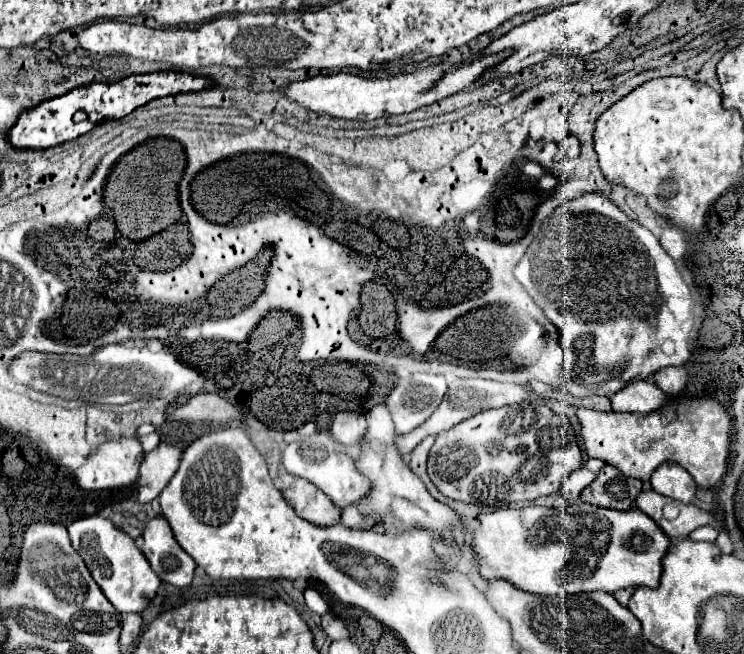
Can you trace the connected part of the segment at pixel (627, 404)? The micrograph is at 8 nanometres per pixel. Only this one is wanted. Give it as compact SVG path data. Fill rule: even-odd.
M634 381L634 383L628 383L628 387L620 389L610 401L614 411L652 413L664 407L664 403L668 403L670 399L672 395L656 387L654 381Z

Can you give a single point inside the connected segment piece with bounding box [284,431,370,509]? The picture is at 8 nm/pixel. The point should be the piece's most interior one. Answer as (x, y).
(318, 458)

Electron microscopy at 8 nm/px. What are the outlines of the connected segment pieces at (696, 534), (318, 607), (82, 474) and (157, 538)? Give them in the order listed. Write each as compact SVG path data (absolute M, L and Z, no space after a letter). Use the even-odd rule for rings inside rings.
M701 526L692 531L690 533L690 539L694 539L694 541L716 541L716 537L718 537L718 531L714 531L714 527L711 526Z
M306 589L304 591L304 599L306 599L308 609L312 609L314 613L318 613L318 615L328 613L328 605L326 605L326 601L322 599L322 595L316 589Z
M120 437L120 439L110 439L102 443L98 449L94 449L84 465L76 469L76 481L82 489L86 491L96 491L96 489L116 489L116 487L126 487L136 481L138 477L138 467L144 459L144 451L140 447L138 437Z
M158 515L148 521L142 533L142 541L142 553L164 583L176 587L190 585L196 563L192 563L192 557L186 555L176 543L164 517Z

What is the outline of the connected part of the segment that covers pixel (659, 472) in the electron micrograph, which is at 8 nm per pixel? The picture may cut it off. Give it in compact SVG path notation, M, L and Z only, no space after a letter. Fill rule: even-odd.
M662 463L652 473L650 485L656 493L682 501L682 503L692 503L694 495L696 495L696 483L694 483L692 475L676 463Z

